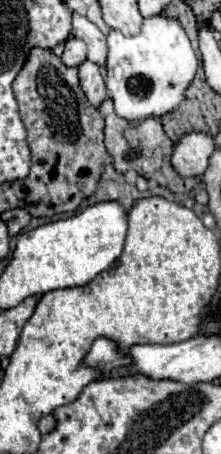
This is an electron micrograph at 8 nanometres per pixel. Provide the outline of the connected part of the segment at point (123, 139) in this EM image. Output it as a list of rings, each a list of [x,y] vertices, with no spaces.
[[[104,100],[102,106],[100,106],[100,114],[104,116],[106,120],[106,128],[104,128],[104,144],[106,144],[106,150],[108,154],[112,156],[114,160],[114,168],[120,172],[120,174],[126,174],[128,170],[136,170],[140,176],[144,178],[156,178],[158,184],[162,188],[168,188],[170,192],[190,192],[196,184],[198,184],[198,178],[180,178],[172,164],[170,164],[170,152],[172,152],[172,140],[164,134],[162,130],[162,124],[156,120],[156,118],[150,118],[150,120],[144,120],[140,126],[132,126],[132,124],[126,124],[126,120],[122,120],[120,116],[116,116],[114,112],[114,106],[112,106],[112,100]]]

